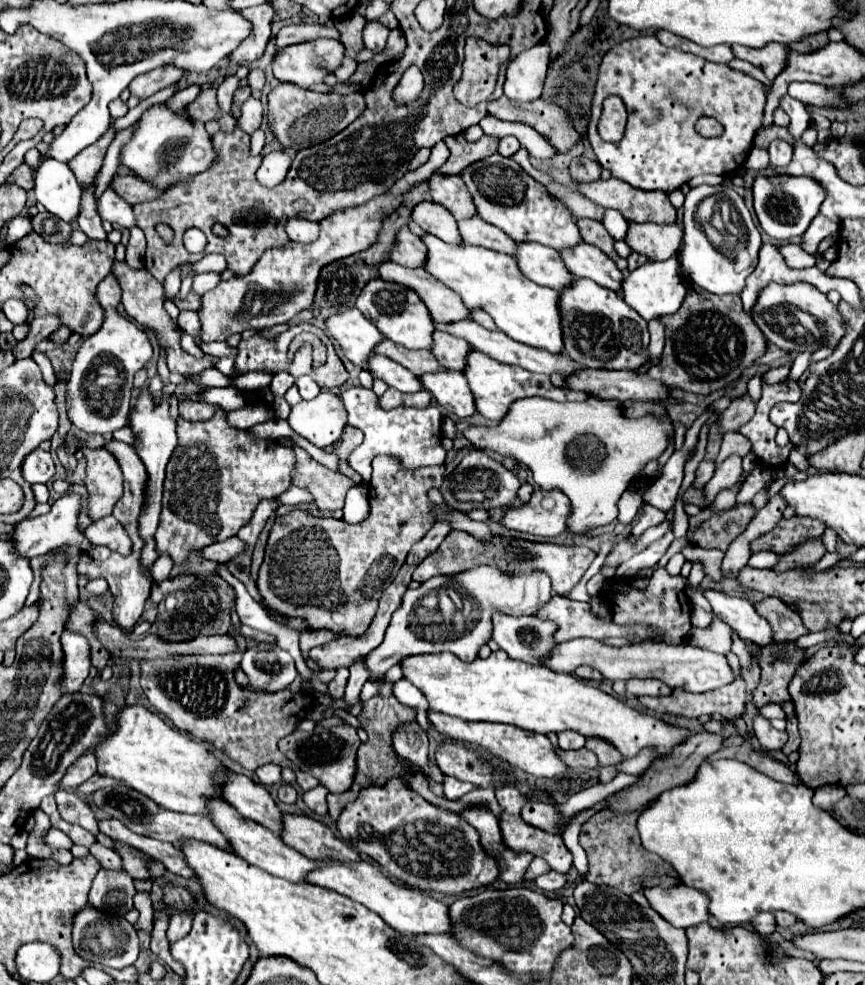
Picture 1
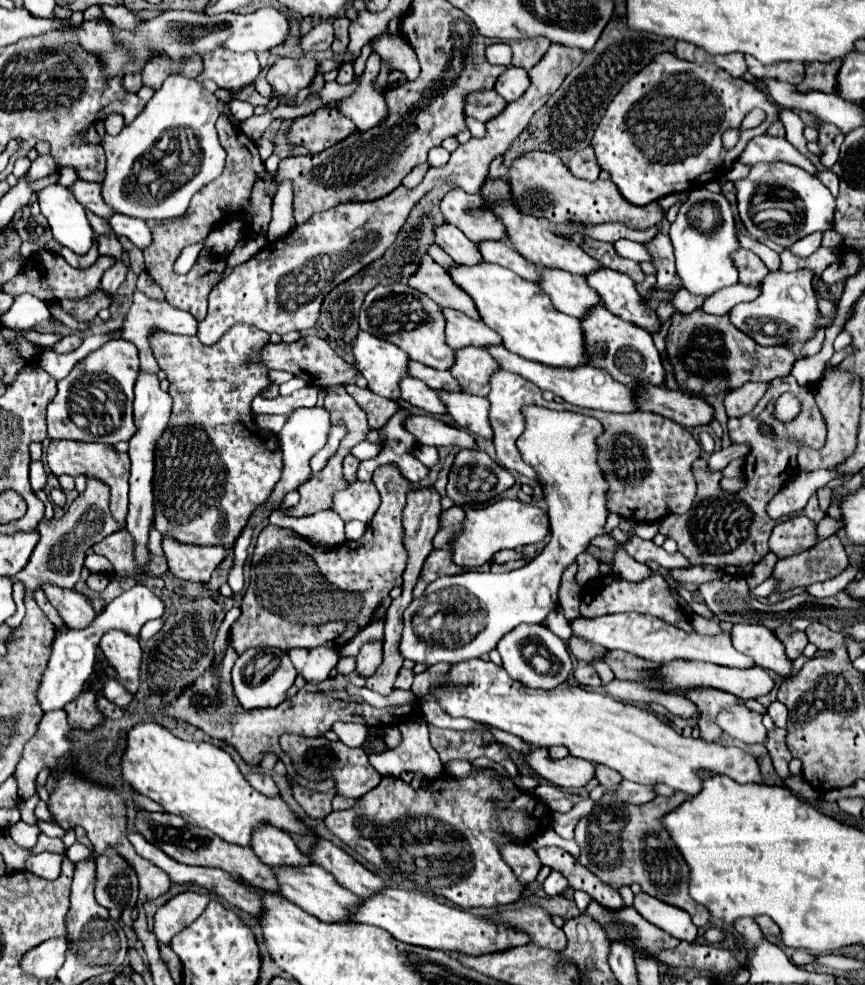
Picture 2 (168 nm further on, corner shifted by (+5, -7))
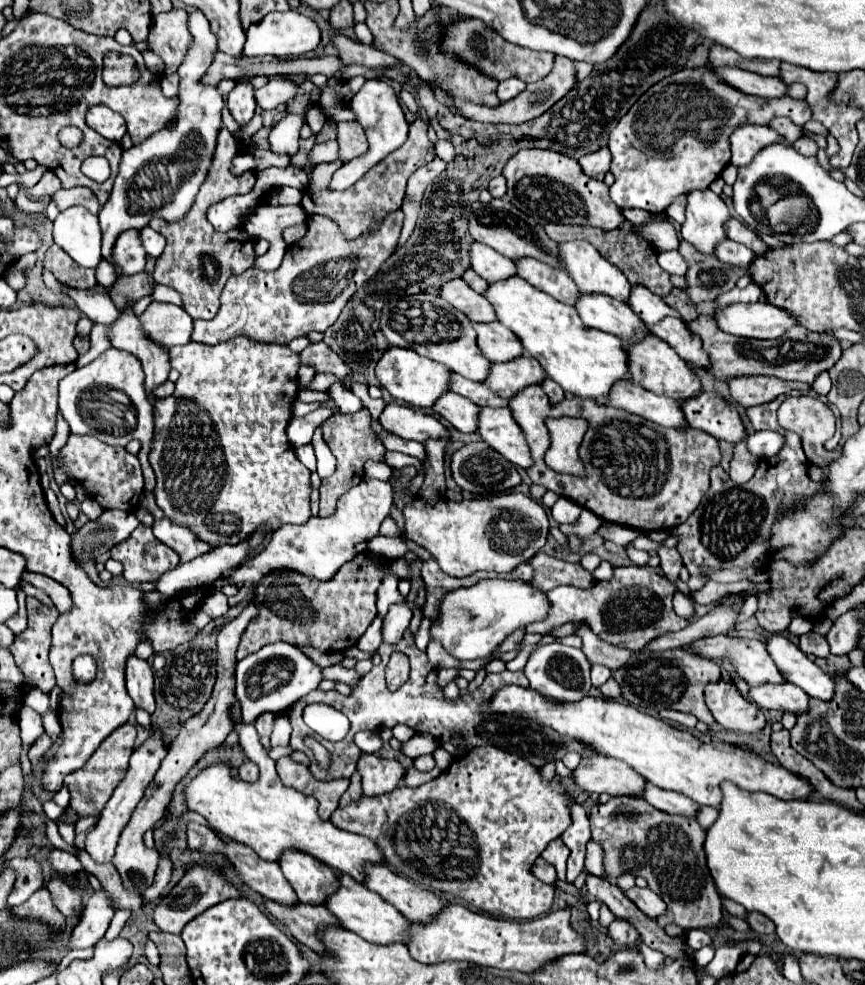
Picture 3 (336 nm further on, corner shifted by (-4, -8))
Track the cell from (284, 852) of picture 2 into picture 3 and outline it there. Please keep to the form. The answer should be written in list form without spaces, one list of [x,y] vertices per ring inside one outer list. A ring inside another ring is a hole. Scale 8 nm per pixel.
[[[285,851],[279,865],[301,903],[323,905],[339,889],[337,873],[305,853]]]

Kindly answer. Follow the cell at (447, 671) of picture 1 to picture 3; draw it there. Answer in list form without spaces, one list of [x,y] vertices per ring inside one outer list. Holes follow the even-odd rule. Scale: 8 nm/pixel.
[[[511,685],[499,689],[489,705],[499,713],[523,715],[533,721],[541,721],[541,725],[547,725],[565,737],[573,737],[601,755],[625,761],[655,787],[681,793],[699,805],[719,807],[723,797],[723,781],[731,781],[747,791],[763,791],[785,801],[809,799],[811,795],[811,785],[795,773],[717,739],[703,743],[689,731],[675,729],[661,719],[637,711],[633,705],[627,703],[595,697],[583,697],[583,701],[577,703],[549,703],[533,689],[521,689],[517,685]]]

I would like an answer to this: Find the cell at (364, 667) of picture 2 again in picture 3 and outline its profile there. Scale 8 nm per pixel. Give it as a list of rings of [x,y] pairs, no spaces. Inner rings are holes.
[[[407,601],[391,605],[389,613],[385,615],[385,637],[383,637],[383,641],[397,643],[403,637],[403,631],[409,627],[411,617],[413,617],[413,609],[407,605]]]

